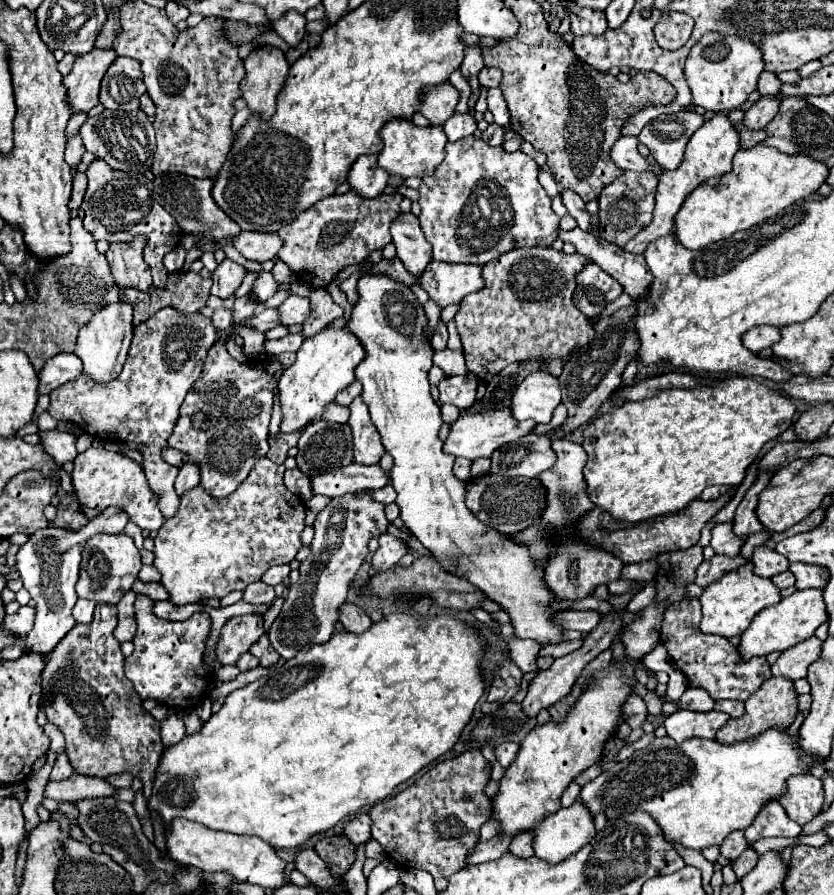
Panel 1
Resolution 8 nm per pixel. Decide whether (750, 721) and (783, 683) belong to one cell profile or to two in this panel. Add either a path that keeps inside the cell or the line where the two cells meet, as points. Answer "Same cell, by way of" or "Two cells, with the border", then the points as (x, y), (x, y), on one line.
Same cell, by way of (783, 697)

